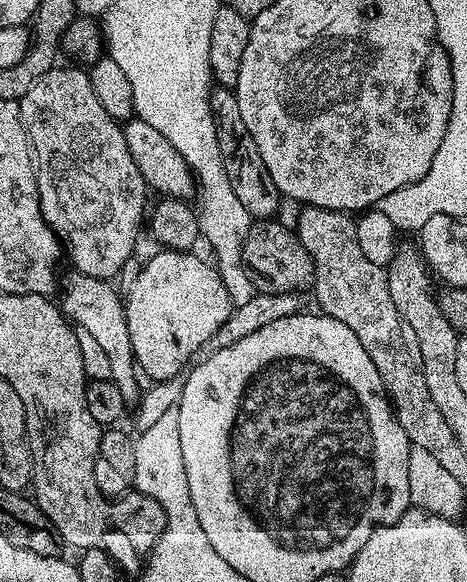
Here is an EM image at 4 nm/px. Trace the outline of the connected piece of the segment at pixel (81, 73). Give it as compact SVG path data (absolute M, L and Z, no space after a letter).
M54 65L49 71L42 73L42 77L38 77L38 81L34 81L34 85L30 85L30 89L18 100L20 116L24 122L30 150L34 156L36 184L38 185L38 197L40 198L40 212L42 213L42 217L48 222L48 228L60 240L66 259L69 259L76 266L73 268L79 274L86 277L94 277L95 279L112 281L115 280L115 275L127 265L128 258L131 257L132 250L136 247L136 234L140 231L140 222L143 219L145 222L146 207L144 211L144 193L146 194L146 186L142 174L140 174L137 165L134 163L134 159L127 151L123 126L114 117L110 117L110 113L106 113L106 109L102 109L98 96L94 94L94 87L90 85L90 77L87 70L80 65L72 65L76 67L60 66Z

